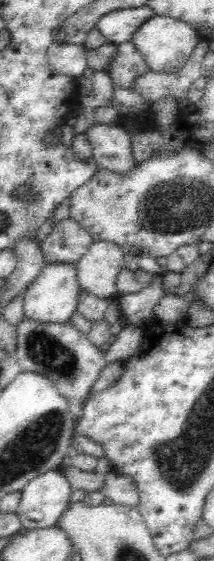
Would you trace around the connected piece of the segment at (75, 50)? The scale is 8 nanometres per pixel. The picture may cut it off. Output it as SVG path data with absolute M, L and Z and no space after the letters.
M55 41L47 52L48 61L61 74L78 77L87 66L87 57L82 44Z

